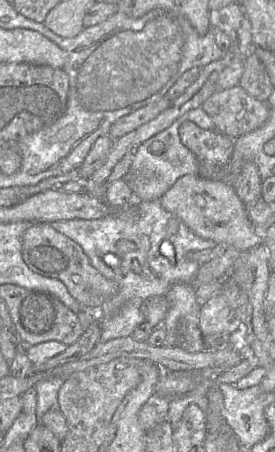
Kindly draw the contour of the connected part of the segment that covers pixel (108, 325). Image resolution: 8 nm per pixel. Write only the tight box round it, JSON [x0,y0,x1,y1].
[49,198,215,343]

